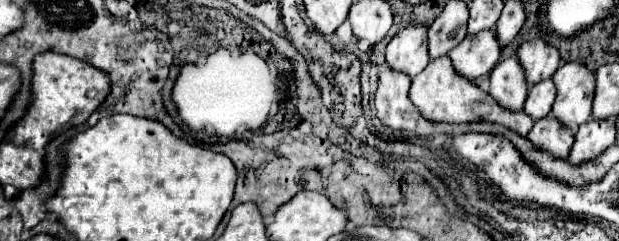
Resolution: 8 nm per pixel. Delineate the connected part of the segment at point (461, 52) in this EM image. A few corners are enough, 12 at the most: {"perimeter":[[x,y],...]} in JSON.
{"perimeter":[[483,30],[449,52],[457,72],[475,80],[495,68],[501,44]]}

